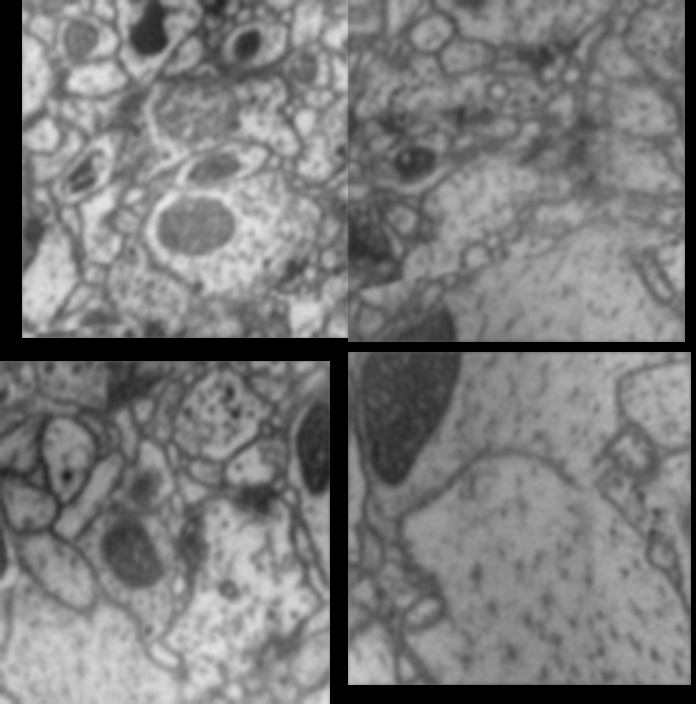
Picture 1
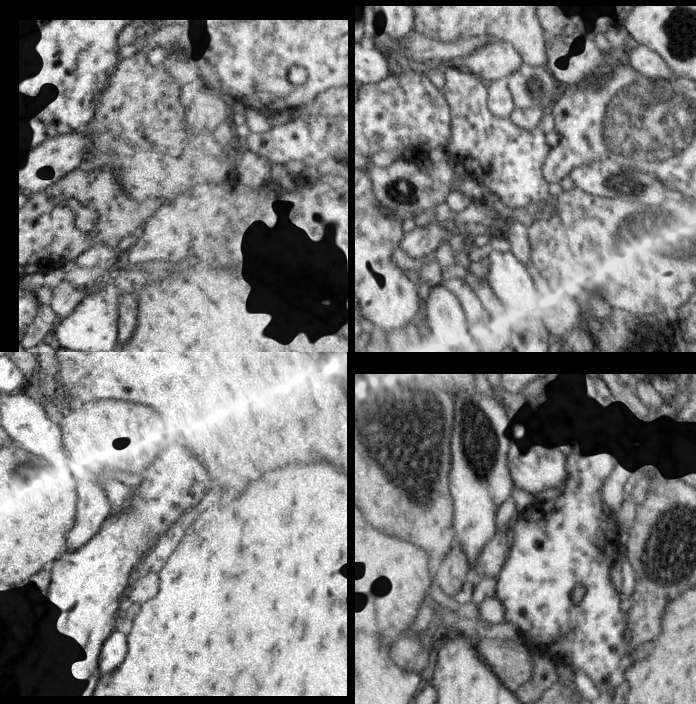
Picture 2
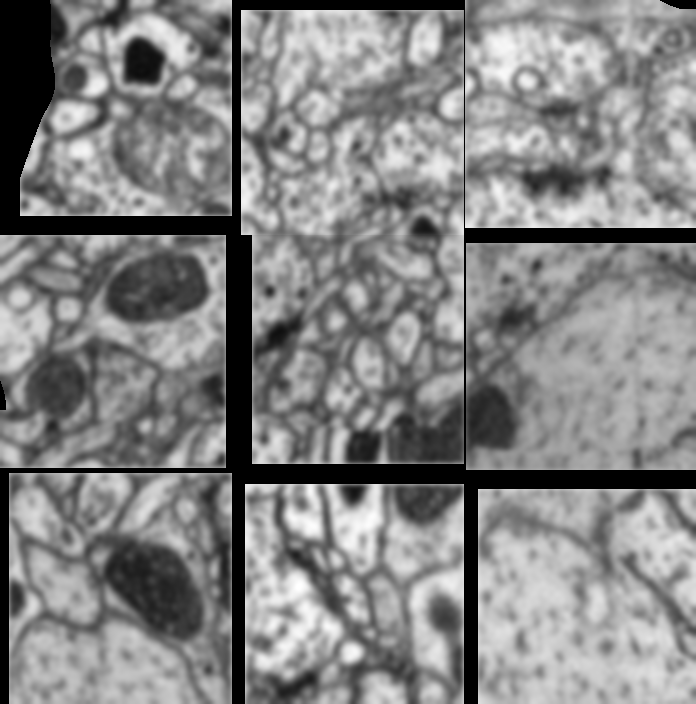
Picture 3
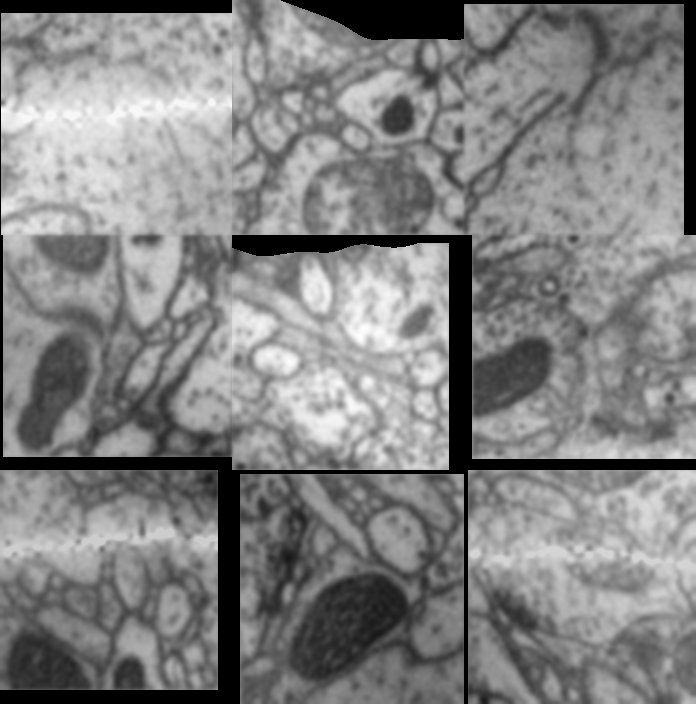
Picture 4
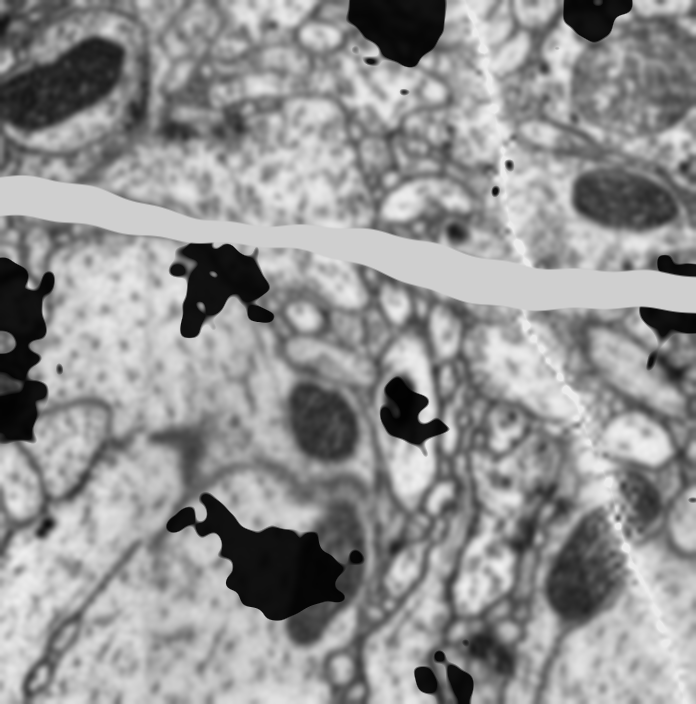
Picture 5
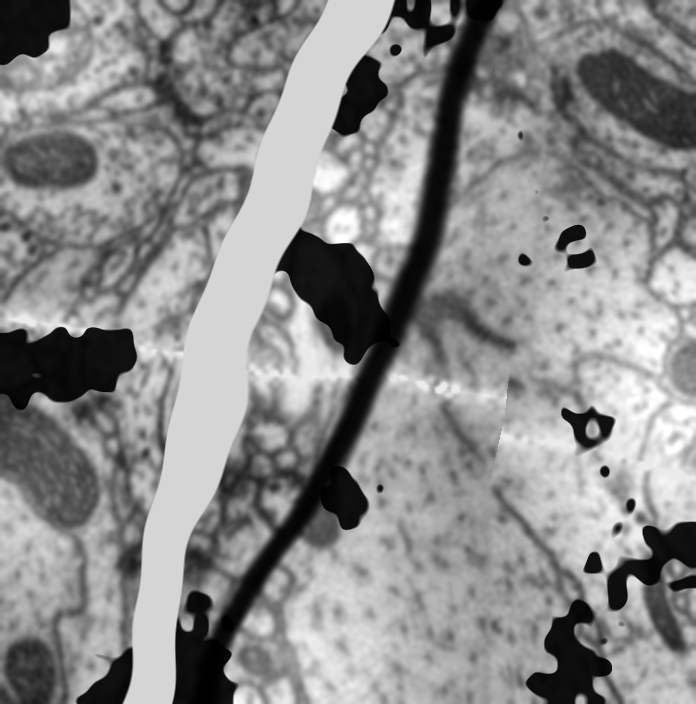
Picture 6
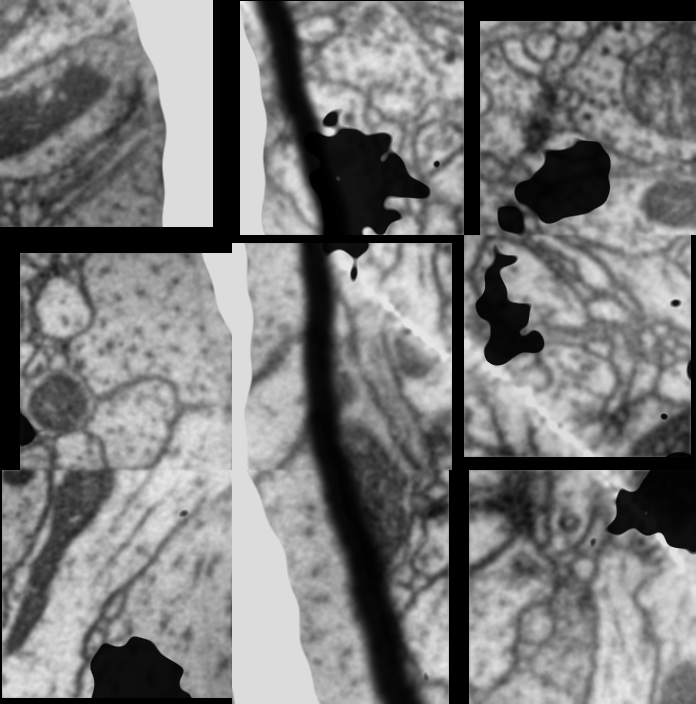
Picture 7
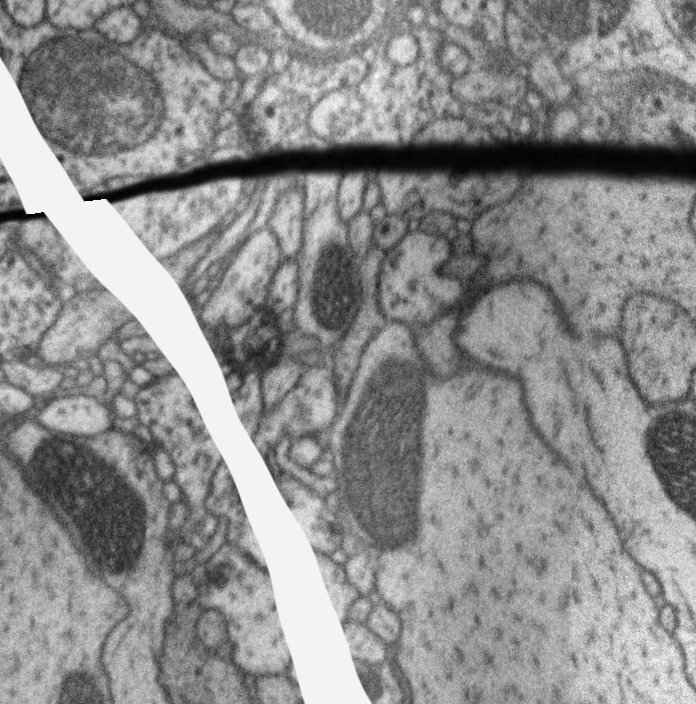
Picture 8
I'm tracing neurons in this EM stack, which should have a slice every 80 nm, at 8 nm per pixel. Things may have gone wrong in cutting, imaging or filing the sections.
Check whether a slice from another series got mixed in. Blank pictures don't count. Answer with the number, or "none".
none

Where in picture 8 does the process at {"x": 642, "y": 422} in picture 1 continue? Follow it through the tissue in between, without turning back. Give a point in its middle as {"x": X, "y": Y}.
{"x": 663, "y": 350}

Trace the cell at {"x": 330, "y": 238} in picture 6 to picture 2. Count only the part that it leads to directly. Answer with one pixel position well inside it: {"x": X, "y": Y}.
{"x": 448, "y": 320}

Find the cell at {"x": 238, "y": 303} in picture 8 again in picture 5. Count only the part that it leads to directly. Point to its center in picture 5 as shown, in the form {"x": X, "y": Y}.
{"x": 500, "y": 363}

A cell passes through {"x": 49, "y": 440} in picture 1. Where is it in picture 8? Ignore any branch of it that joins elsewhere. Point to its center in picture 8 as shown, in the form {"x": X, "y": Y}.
{"x": 80, "y": 415}

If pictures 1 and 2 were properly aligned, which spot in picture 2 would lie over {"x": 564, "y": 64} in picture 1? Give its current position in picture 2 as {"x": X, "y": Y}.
{"x": 250, "y": 120}

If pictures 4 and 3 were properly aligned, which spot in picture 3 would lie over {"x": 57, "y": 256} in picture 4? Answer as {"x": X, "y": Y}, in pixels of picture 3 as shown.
{"x": 447, "y": 491}

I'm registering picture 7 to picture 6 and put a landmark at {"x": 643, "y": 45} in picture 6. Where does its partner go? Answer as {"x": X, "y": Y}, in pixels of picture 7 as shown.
{"x": 48, "y": 54}

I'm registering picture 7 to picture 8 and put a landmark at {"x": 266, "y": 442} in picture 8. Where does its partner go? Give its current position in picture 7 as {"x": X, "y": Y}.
{"x": 514, "y": 449}

